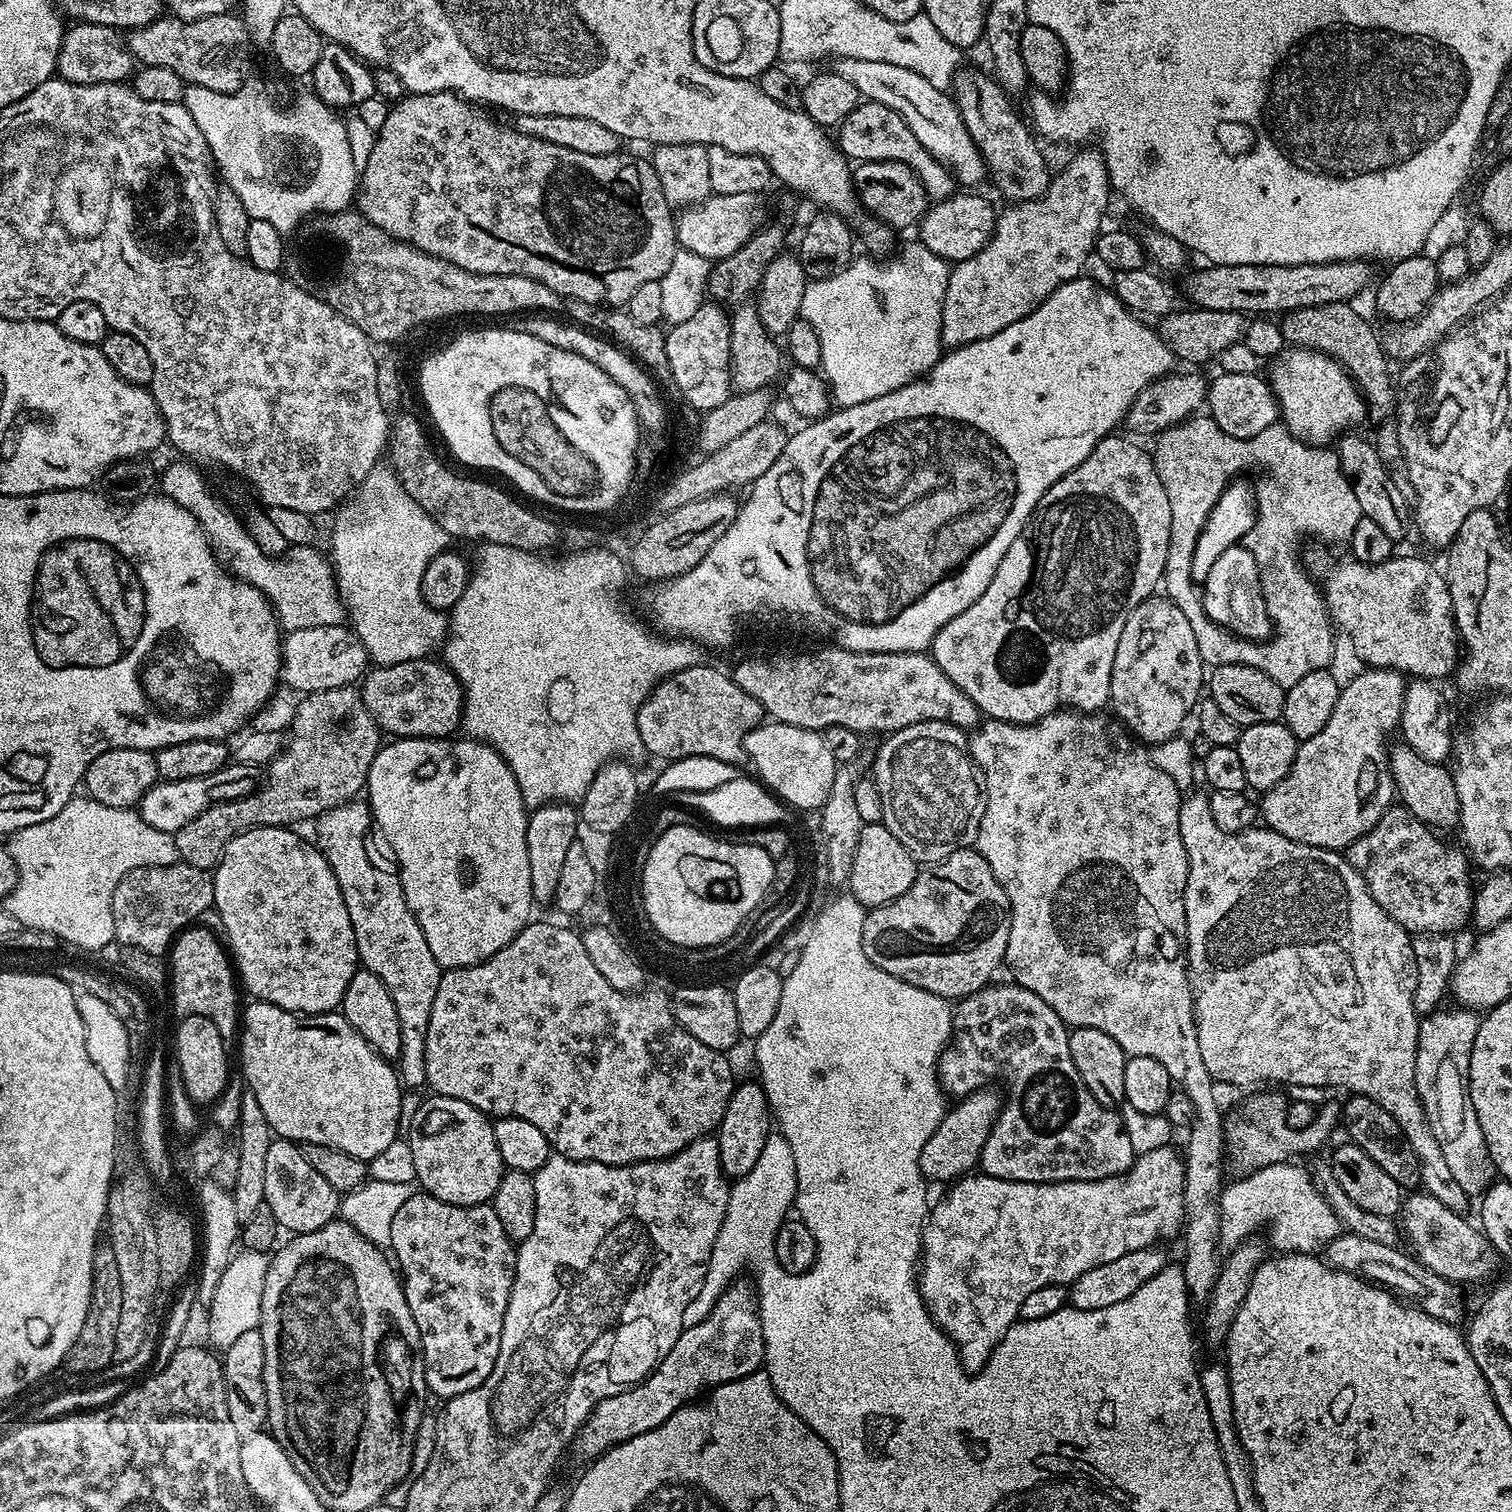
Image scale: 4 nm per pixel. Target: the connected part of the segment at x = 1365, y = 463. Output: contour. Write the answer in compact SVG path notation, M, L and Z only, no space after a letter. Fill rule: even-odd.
M1345 434L1340 437L1334 451L1340 457L1344 477L1352 482L1354 498L1358 498L1361 516L1370 518L1394 542L1408 532L1410 528L1410 504L1404 501L1404 492L1392 481L1386 465L1380 461L1380 452L1364 436Z

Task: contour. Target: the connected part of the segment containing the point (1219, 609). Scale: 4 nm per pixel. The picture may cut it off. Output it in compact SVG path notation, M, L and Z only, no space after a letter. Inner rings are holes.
M1243 545L1230 547L1221 555L1199 596L1206 600L1206 604L1199 607L1199 613L1205 615L1211 623L1220 625L1227 634L1241 639L1242 642L1255 644L1277 638L1271 608L1261 592L1260 567Z

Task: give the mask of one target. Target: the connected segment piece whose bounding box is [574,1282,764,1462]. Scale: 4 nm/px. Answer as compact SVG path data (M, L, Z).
M740 1283L728 1285L708 1317L698 1322L698 1326L684 1329L670 1354L662 1358L660 1365L642 1383L598 1404L576 1435L574 1449L578 1455L585 1456L585 1461L591 1462L616 1444L638 1438L638 1434L646 1434L662 1426L662 1422L666 1422L666 1418L670 1418L679 1408L693 1403L709 1390L761 1371L764 1339L756 1290L751 1283Z

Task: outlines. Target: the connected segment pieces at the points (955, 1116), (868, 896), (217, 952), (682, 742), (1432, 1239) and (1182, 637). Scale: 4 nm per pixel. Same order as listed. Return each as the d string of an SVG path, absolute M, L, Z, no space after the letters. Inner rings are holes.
M991 1087L981 1088L968 1096L957 1099L956 1104L945 1111L942 1122L936 1125L926 1138L926 1146L922 1146L920 1155L920 1172L929 1181L948 1180L955 1182L967 1176L979 1165L982 1146L990 1138L990 1130L998 1118L1002 1107L1002 1096Z
M881 822L866 824L858 838L858 850L854 854L854 866L846 884L850 895L863 904L865 909L880 908L884 904L894 902L914 886L918 871L918 861L890 834L890 830Z
M189 926L185 928L172 941L170 947L170 984L172 980L172 1004L176 1007L177 1017L205 1016L218 1026L218 1034L222 1034L225 1042L232 1042L237 1039L238 1025L242 1020L242 1004L236 1001L236 988L238 992L238 980L234 975L234 964L222 943L221 937L215 936L212 932L207 932L199 926Z
M701 662L693 668L667 676L656 685L638 712L638 734L644 743L645 753L649 757L661 756L664 762L691 756L705 756L740 766L746 760L744 754L746 734L759 728L765 716L764 707L754 702L754 698L750 698L750 694L746 694L742 686L735 684L727 671L719 672L718 669L711 668L707 662Z
M1420 1190L1403 1201L1402 1204L1402 1236L1415 1256L1434 1274L1451 1280L1461 1286L1467 1286L1471 1280L1491 1281L1502 1265L1502 1257L1496 1247L1484 1237L1483 1231L1475 1223L1472 1224L1461 1213L1450 1210L1438 1198Z
M1163 595L1149 596L1126 618L1122 638L1118 638L1110 678L1110 708L1116 711L1115 719L1141 745L1161 744L1177 735L1184 719L1193 715L1205 684L1206 665L1183 610Z

